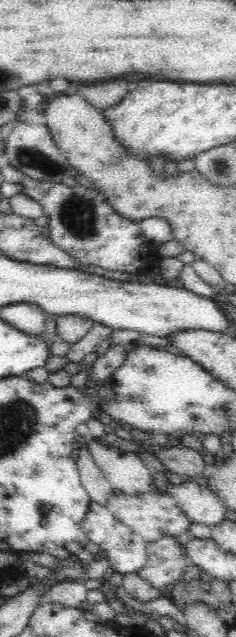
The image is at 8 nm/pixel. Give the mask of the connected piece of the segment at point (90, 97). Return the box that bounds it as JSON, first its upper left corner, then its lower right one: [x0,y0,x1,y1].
[77,81,129,110]

